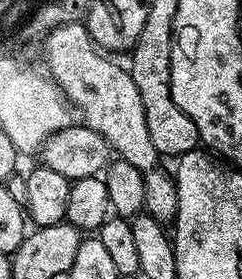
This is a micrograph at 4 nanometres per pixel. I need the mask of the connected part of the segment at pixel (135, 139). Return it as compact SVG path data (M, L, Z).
M81 20L56 27L52 32L46 34L44 44L46 44L45 72L52 78L54 84L61 89L63 97L76 110L77 116L78 113L82 116L79 117L81 124L102 135L111 150L119 158L134 165L137 170L145 175L145 212L162 224L166 225L173 222L178 213L178 190L174 185L173 178L157 168L160 155L154 148L152 139L149 138L148 125L144 116L144 103L141 102L140 91L137 90L136 83L132 83L129 68L122 66L121 69L114 62L117 60L113 56L107 55L99 49Z

